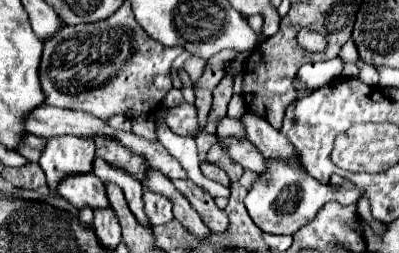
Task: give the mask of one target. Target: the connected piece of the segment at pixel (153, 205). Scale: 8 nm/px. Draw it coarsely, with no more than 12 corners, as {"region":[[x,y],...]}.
{"region":[[144,190],[144,212],[152,226],[174,218],[170,200]]}

